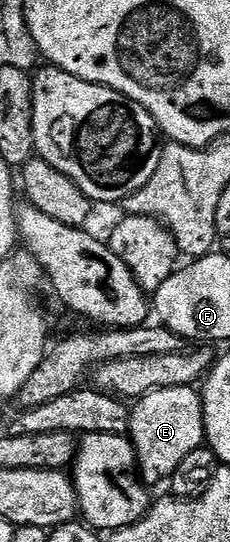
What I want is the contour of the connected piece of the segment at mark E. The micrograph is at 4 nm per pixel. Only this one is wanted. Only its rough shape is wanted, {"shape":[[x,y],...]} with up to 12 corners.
{"shape":[[151,391],[127,434],[146,486],[206,444],[200,392]]}

